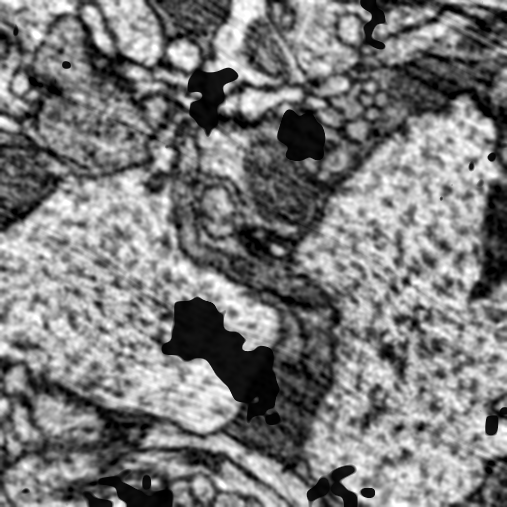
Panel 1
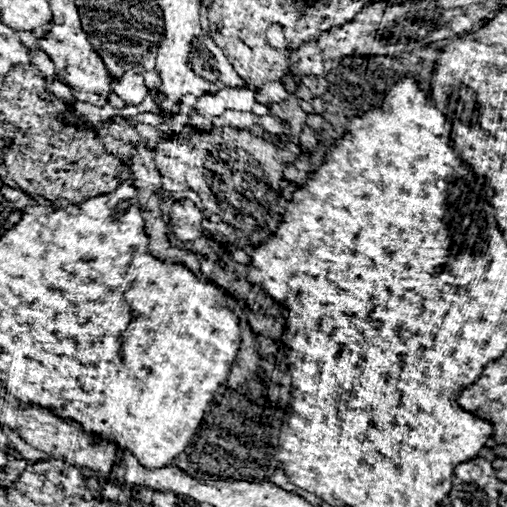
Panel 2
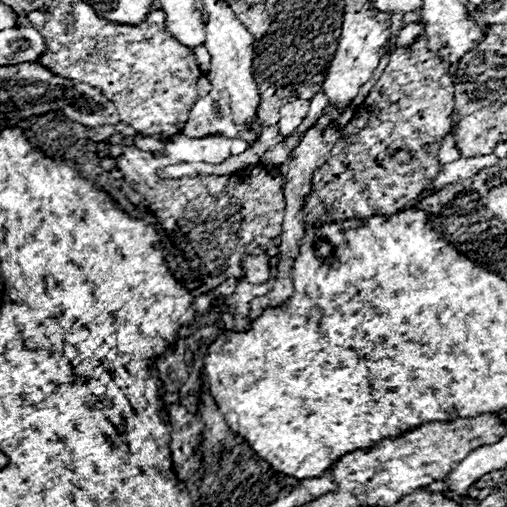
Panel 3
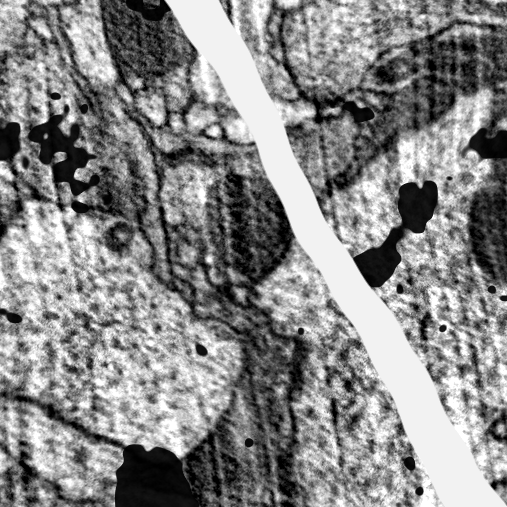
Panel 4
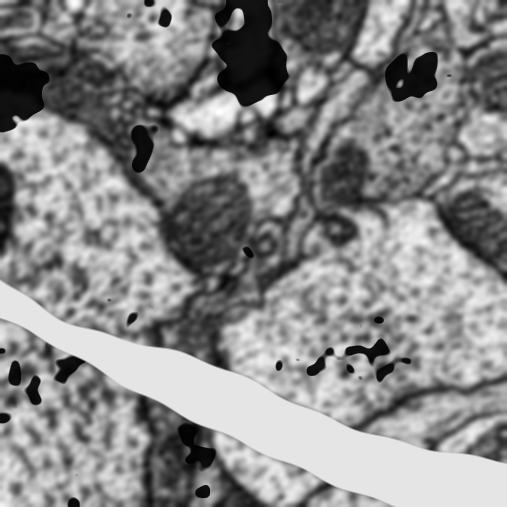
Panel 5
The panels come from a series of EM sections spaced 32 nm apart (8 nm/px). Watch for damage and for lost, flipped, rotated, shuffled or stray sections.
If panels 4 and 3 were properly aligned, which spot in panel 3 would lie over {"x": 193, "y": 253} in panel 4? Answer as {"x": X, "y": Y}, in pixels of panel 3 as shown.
{"x": 251, "y": 267}

